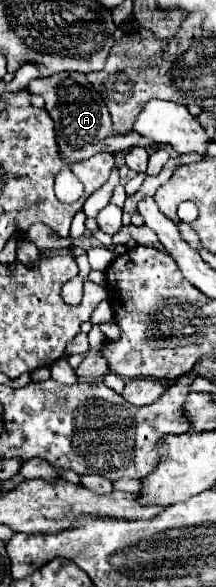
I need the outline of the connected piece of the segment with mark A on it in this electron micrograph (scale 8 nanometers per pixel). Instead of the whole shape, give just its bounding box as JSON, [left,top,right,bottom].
[27,72,141,164]

